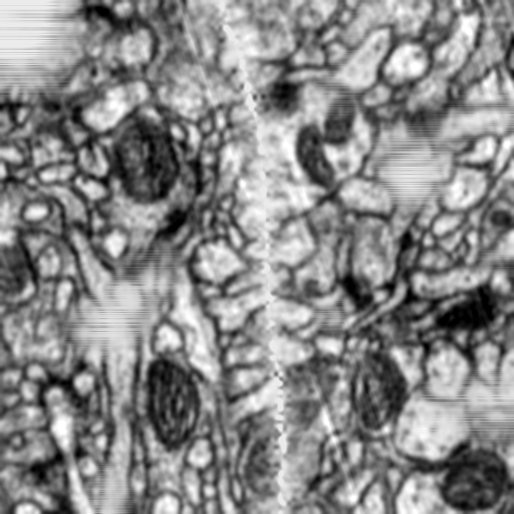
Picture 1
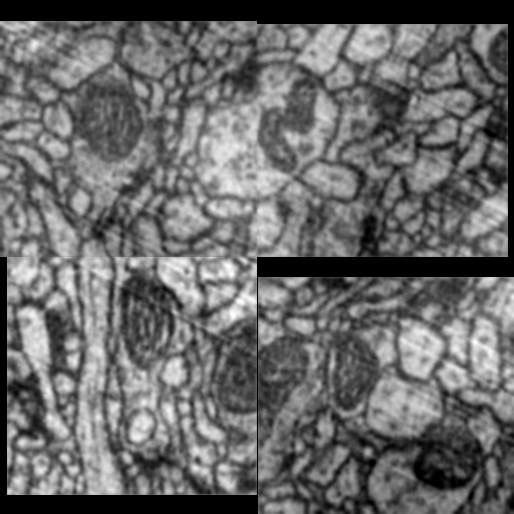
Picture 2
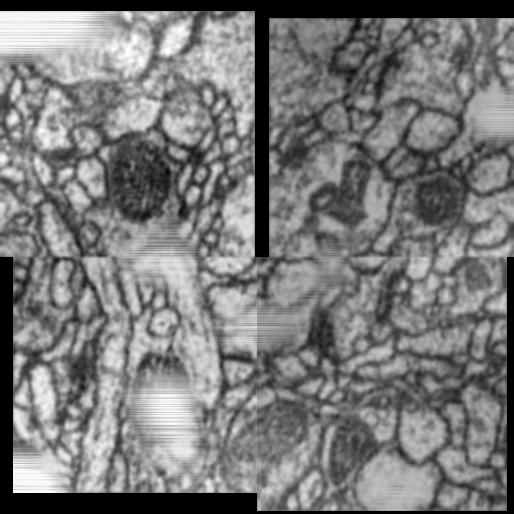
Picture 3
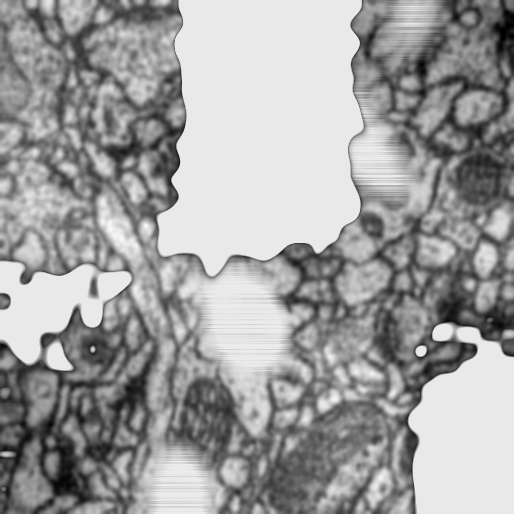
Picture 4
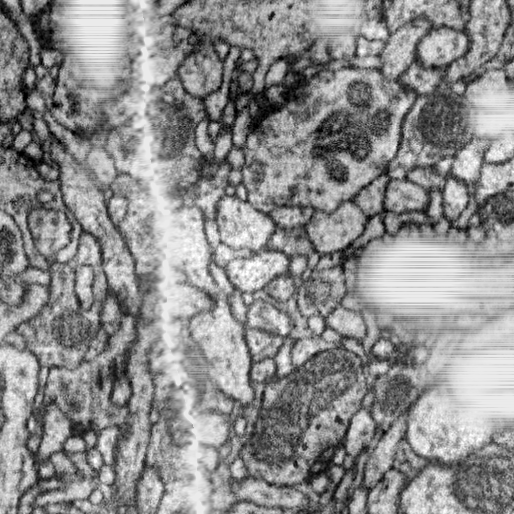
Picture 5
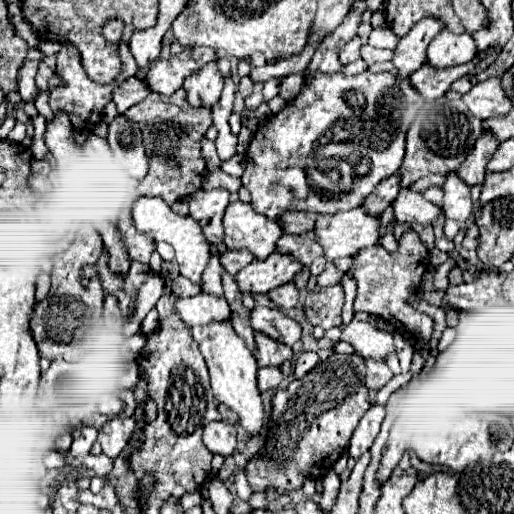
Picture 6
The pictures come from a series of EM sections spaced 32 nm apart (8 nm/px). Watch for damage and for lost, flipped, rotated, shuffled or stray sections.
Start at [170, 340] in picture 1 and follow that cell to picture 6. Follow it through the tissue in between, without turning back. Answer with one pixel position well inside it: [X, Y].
[203, 309]

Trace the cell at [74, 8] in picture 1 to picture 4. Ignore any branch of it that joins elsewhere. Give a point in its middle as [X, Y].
[139, 0]

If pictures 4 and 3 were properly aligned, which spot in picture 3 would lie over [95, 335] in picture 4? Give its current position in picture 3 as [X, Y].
[50, 309]

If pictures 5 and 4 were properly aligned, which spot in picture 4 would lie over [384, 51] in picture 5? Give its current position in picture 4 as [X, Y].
[423, 104]

